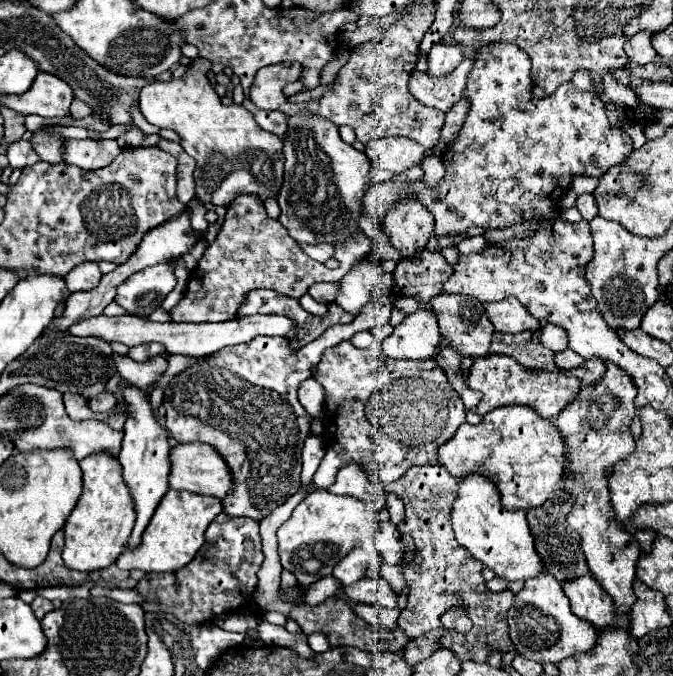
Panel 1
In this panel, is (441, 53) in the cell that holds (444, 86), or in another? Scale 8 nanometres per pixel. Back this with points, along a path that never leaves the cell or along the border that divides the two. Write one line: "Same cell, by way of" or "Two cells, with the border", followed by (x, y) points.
Two cells, with the border (425, 71), (427, 75), (432, 75), (435, 77), (445, 76), (450, 74), (450, 72), (453, 72), (460, 65), (460, 62), (462, 62), (464, 58)

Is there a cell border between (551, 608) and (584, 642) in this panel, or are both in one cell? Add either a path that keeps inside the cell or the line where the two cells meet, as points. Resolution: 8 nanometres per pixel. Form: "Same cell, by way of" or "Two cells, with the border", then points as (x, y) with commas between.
Same cell, by way of (570, 623)

